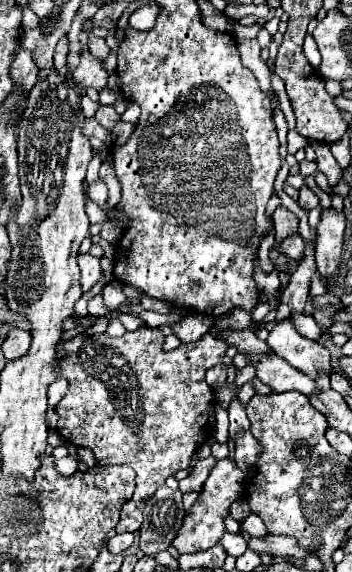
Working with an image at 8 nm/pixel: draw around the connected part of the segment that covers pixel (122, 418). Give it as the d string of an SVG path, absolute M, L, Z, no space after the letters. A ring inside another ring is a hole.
M141 327L141 329L137 329L137 331L127 331L125 335L115 337L115 339L111 339L111 337L103 335L103 333L101 333L101 335L91 335L91 337L81 337L81 335L77 335L77 337L69 339L69 341L65 343L65 351L67 351L67 359L65 359L63 363L59 363L59 367L61 367L61 375L69 379L69 391L67 391L67 395L65 395L65 397L57 403L57 407L55 407L55 411L57 411L57 415L59 415L57 431L59 431L59 435L61 435L63 439L67 439L69 443L73 443L75 447L89 447L89 449L93 451L99 467L129 465L129 467L137 473L135 493L133 493L133 497L121 507L121 521L119 521L117 527L115 527L117 533L137 531L137 529L141 527L141 523L143 523L143 507L147 505L147 501L155 495L155 491L157 491L161 485L165 485L165 479L167 479L169 475L175 475L179 469L187 469L187 467L189 467L189 463L191 463L195 451L199 449L199 445L209 439L209 437L199 437L199 435L209 435L209 433L213 431L213 421L211 421L211 417L213 417L215 395L213 395L211 387L205 383L205 371L207 371L209 367L217 365L217 363L229 363L229 357L225 355L225 351L227 351L227 341L221 339L221 337L217 337L217 335L213 335L213 333L205 333L205 335L203 335L199 341L195 341L195 343L181 343L177 349L165 351L165 349L163 349L163 333L161 333L161 329L159 329L159 327L155 327L155 329L151 329L151 327Z

